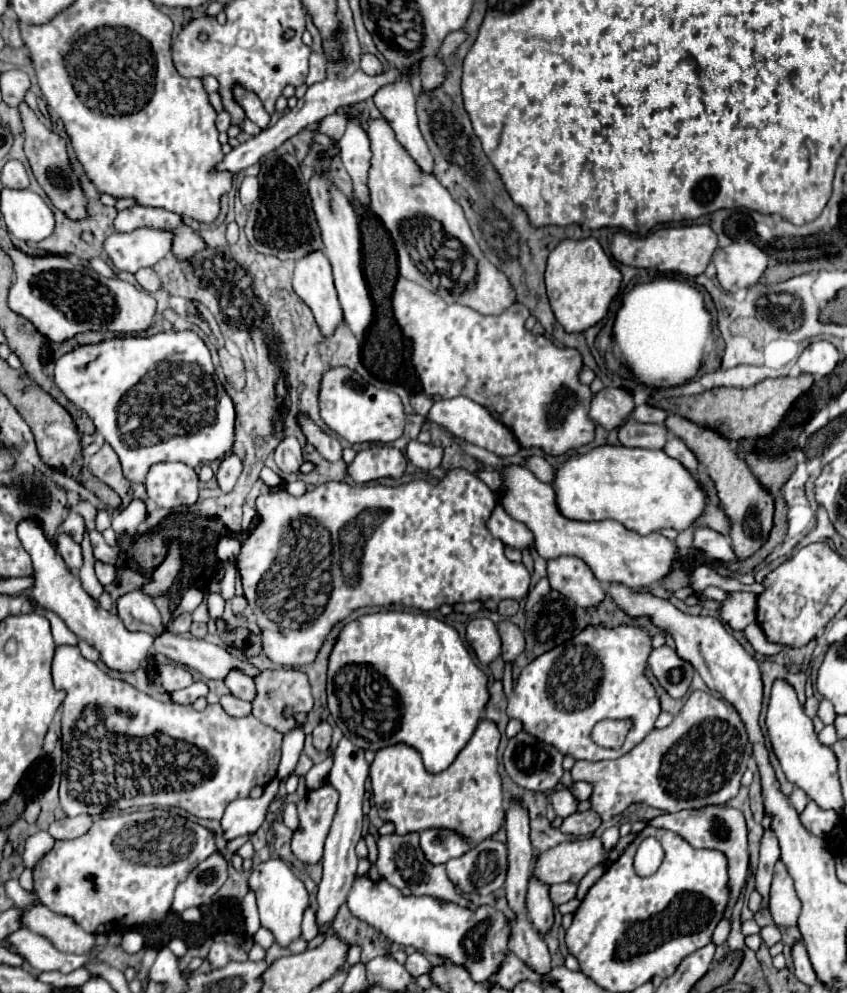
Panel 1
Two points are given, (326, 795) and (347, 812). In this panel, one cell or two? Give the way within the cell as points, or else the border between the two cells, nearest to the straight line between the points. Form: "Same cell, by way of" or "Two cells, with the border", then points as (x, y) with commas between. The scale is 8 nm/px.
Two cells, with the border (322, 862), (324, 845), (340, 798), (337, 790), (328, 783)

